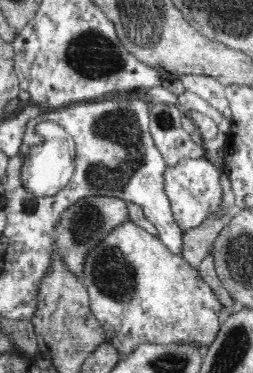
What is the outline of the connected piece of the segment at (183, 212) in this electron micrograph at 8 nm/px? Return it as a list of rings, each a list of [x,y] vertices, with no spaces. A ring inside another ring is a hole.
[[[207,156],[182,158],[177,165],[166,166],[163,174],[166,196],[170,201],[174,222],[182,233],[190,232],[204,224],[204,220],[216,220],[222,204],[222,183],[220,171]]]

